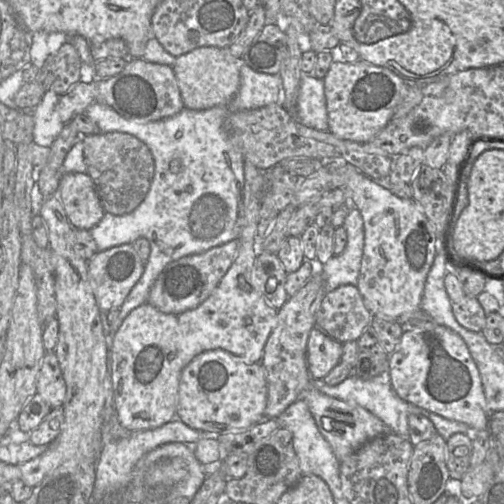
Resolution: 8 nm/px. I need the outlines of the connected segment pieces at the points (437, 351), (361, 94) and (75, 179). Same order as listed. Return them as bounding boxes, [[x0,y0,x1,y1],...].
[[389,319,489,433],[323,60,406,143],[57,173,106,230]]

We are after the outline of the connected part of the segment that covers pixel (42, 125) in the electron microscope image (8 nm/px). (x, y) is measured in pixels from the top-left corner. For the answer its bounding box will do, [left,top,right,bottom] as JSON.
[31,91,65,147]

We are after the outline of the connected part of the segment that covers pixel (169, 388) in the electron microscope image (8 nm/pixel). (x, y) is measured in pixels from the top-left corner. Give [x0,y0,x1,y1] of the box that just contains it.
[111,161,278,431]

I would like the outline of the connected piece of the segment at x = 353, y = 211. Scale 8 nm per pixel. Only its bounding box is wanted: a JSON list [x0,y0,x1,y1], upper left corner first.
[321,208,365,292]

